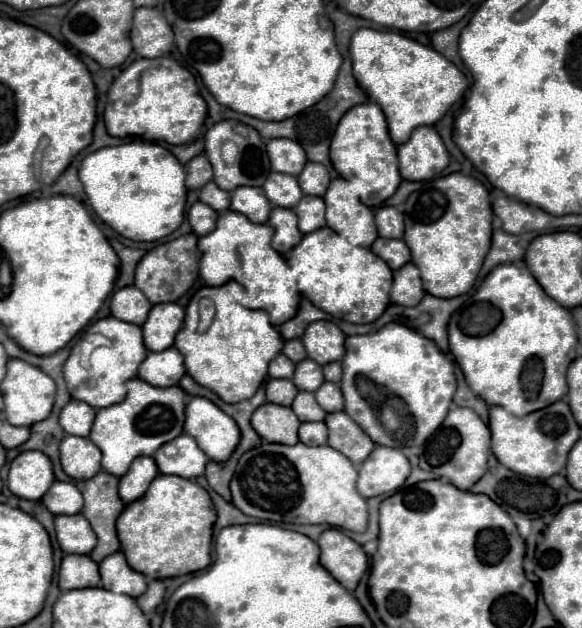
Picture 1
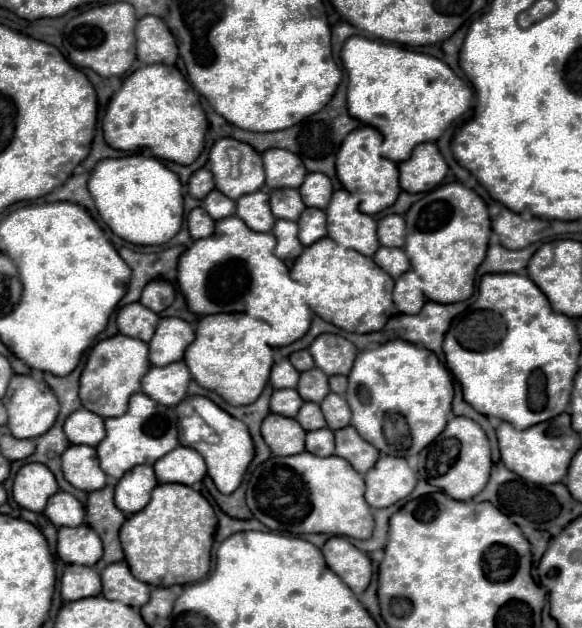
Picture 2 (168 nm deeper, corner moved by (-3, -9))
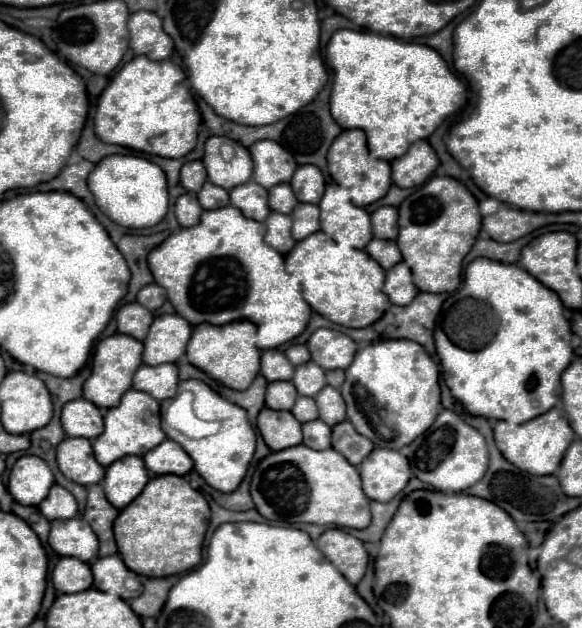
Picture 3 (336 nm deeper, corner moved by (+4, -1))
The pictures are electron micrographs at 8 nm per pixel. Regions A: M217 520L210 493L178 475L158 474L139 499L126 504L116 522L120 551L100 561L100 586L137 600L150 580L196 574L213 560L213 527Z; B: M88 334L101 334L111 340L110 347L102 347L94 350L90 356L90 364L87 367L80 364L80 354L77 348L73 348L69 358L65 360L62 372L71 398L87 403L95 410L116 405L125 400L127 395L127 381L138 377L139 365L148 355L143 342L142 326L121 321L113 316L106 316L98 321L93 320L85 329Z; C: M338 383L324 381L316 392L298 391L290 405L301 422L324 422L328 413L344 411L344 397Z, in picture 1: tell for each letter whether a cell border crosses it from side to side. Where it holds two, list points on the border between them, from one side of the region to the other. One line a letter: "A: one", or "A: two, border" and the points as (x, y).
A: two, border (120, 550), (132, 568), (145, 574), (150, 579)
B: one
C: two, border (314, 392), (317, 404), (327, 414)

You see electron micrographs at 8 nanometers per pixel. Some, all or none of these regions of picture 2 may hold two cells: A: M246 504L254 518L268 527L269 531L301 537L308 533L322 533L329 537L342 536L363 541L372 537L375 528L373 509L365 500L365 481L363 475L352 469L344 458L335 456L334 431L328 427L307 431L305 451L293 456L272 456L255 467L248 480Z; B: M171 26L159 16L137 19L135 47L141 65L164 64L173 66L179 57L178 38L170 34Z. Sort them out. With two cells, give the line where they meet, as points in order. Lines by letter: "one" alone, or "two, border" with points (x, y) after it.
A: two, border (305, 451), (320, 456), (334, 455)
B: one

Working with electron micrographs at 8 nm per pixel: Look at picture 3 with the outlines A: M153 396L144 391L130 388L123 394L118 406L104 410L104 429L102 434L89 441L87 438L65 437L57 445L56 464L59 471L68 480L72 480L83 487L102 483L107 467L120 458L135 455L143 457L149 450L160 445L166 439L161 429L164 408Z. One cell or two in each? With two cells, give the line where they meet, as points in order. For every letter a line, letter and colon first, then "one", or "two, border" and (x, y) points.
A: two, border (92, 441), (91, 446), (94, 458), (106, 468)

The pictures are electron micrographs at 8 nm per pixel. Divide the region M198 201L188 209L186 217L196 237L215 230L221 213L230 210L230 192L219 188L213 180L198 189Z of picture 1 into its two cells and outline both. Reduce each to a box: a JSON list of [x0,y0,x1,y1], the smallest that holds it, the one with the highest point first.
[[198,180,230,213],[186,201,220,237]]

